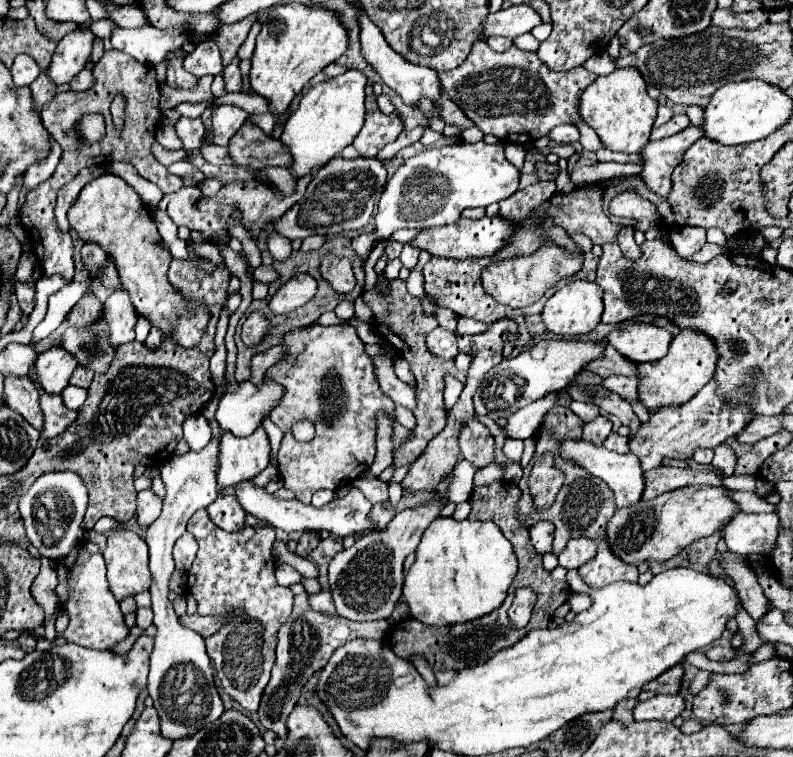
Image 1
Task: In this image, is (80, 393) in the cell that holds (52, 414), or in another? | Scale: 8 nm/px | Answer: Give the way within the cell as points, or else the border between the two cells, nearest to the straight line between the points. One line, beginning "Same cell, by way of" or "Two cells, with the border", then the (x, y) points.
Two cells, with the border (60, 394), (67, 408), (78, 411)

